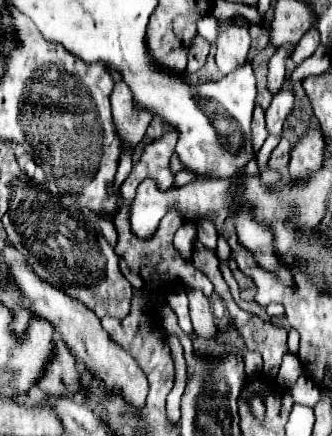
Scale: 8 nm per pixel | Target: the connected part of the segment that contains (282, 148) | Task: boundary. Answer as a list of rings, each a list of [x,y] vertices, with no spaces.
[[[280,139],[278,147],[270,155],[270,167],[286,169],[288,167],[288,159],[290,159],[290,143],[286,139]]]

